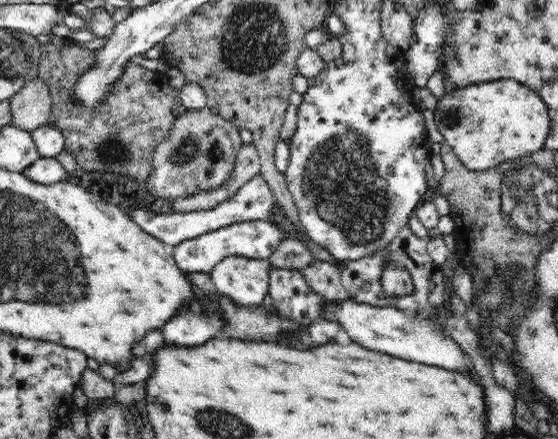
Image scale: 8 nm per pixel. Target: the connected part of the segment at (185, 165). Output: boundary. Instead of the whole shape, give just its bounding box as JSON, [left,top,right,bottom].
[144,107,243,199]

